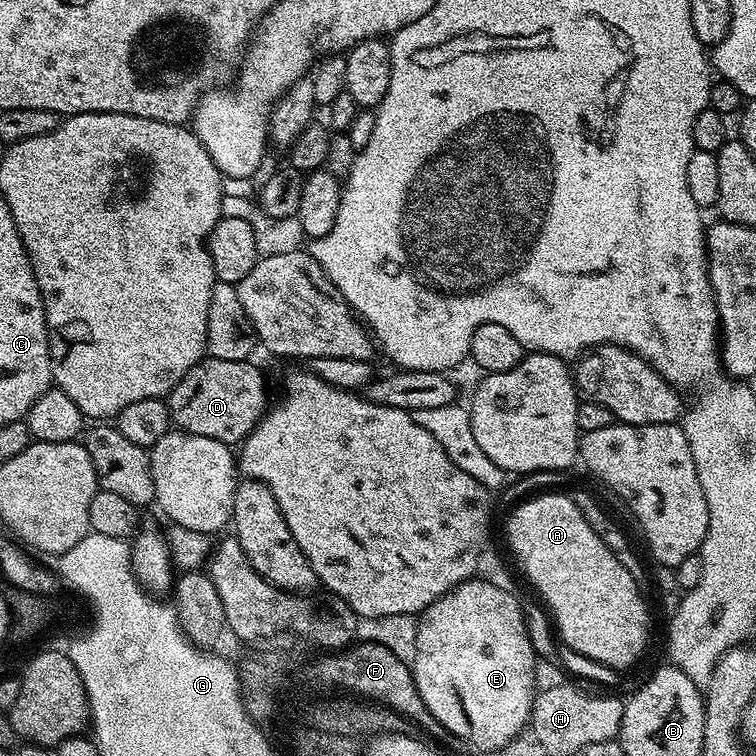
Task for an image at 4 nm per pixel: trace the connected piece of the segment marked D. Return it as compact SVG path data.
M211 358L199 360L168 393L166 403L172 423L179 431L214 438L229 446L245 440L270 407L268 384L252 362Z

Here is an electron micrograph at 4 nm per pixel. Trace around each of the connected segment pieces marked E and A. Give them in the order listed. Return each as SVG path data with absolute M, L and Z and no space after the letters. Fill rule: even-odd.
M479 578L463 580L459 586L451 588L445 596L439 596L430 607L425 608L418 616L417 653L411 664L411 670L414 682L417 684L418 692L422 696L422 701L429 708L430 714L448 732L452 733L457 741L459 739L465 740L466 743L473 744L476 748L485 748L488 754L493 754L500 748L507 747L513 739L519 737L529 727L532 718L532 703L536 700L536 693L538 691L535 680L538 655L536 655L535 646L532 645L532 636L528 633L528 624L524 621L524 608L520 605L520 600L517 596L515 591L507 592Z
M536 496L520 504L508 520L508 544L520 559L528 580L540 591L548 603L556 624L560 627L563 643L591 660L597 660L608 668L628 668L644 652L648 644L648 608L640 597L641 585L618 562L606 542L586 522L578 510L575 499L569 496Z

